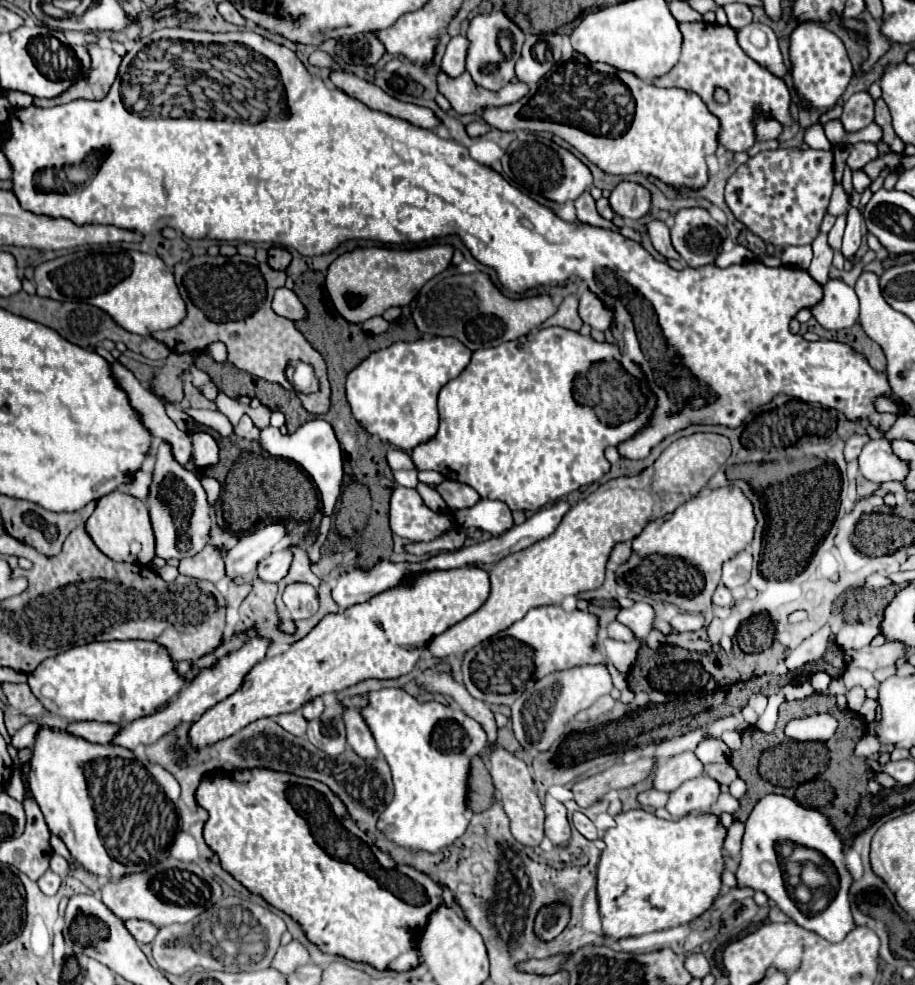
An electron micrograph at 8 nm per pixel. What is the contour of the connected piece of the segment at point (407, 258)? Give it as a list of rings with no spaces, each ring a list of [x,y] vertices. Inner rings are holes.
[[[432,245],[422,249],[354,249],[338,257],[326,275],[326,289],[336,311],[350,323],[364,323],[370,317],[382,315],[388,307],[404,307],[422,289],[426,281],[442,273],[452,261],[450,245]]]

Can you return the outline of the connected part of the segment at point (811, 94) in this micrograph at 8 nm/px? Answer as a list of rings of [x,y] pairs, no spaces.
[[[814,23],[798,25],[792,31],[790,61],[792,61],[792,81],[796,83],[798,93],[806,101],[810,101],[815,108],[828,109],[836,105],[852,77],[852,65],[840,37],[828,31],[826,27],[820,27]]]

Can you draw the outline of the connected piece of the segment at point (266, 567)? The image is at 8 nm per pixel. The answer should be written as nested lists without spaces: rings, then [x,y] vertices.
[[[282,549],[282,551],[274,551],[270,557],[266,557],[260,565],[258,565],[258,577],[270,583],[278,583],[280,579],[284,579],[290,571],[292,565],[292,551]]]

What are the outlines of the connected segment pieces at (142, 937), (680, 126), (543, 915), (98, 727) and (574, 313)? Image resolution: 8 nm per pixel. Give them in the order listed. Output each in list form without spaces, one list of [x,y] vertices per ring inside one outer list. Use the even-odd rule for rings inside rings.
[[[140,919],[126,921],[126,927],[128,927],[128,931],[134,935],[134,939],[138,943],[152,943],[156,933],[158,933],[156,925],[152,925],[150,921],[140,921]]]
[[[594,63],[592,69],[596,69],[596,73],[604,73],[604,77],[616,77],[616,81],[624,81],[624,85],[628,85],[628,93],[632,93],[632,121],[628,121],[628,129],[624,129],[624,137],[620,137],[620,133],[616,133],[616,129],[612,129],[612,125],[608,125],[608,129],[604,129],[604,125],[560,125],[560,121],[556,121],[556,117],[540,117],[542,115],[542,95],[538,95],[538,89],[542,89],[542,85],[538,83],[532,89],[532,97],[524,97],[518,103],[512,105],[504,105],[504,107],[484,107],[480,117],[500,129],[500,131],[548,131],[554,133],[558,137],[562,137],[564,141],[568,141],[574,149],[578,149],[584,157],[588,157],[588,161],[592,161],[594,165],[598,165],[604,173],[612,173],[612,175],[630,175],[630,173],[644,173],[650,177],[656,177],[660,181],[664,181],[666,185],[674,187],[674,189],[702,189],[708,181],[708,169],[706,169],[706,157],[714,155],[718,149],[718,131],[720,131],[720,123],[718,117],[712,115],[708,111],[708,107],[704,105],[704,101],[686,89],[660,89],[654,87],[648,81],[640,81],[636,75],[626,73],[626,71],[618,71],[616,67],[610,67],[606,63]],[[528,107],[528,113],[536,113],[536,117],[524,117],[524,109]]]
[[[554,903],[554,905],[540,909],[538,919],[536,919],[538,937],[544,941],[554,939],[568,925],[568,919],[570,919],[570,911],[562,903]]]
[[[78,721],[78,723],[70,723],[70,727],[66,731],[76,737],[82,737],[86,741],[92,741],[92,743],[110,743],[112,737],[116,737],[116,733],[120,729],[122,729],[120,725],[110,725],[110,723]]]
[[[568,295],[562,305],[558,307],[558,311],[540,325],[542,327],[552,327],[552,325],[558,325],[558,327],[564,327],[564,329],[570,329],[570,331],[578,331],[582,321],[580,321],[580,315],[578,315],[578,299],[576,295]]]

